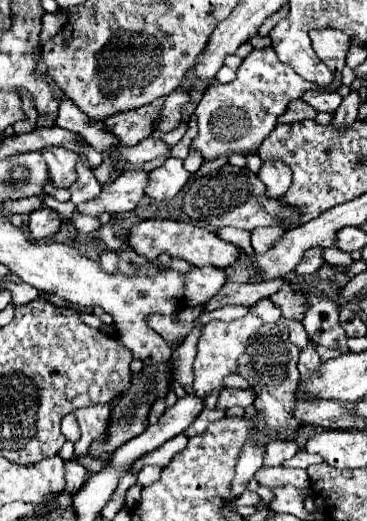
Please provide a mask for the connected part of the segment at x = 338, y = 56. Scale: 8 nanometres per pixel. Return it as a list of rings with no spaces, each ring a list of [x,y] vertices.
[[[319,29],[313,31],[313,43],[315,43],[315,53],[319,59],[335,73],[335,79],[331,85],[327,85],[327,91],[337,91],[341,85],[341,69],[345,67],[345,55],[351,45],[349,35],[337,29]]]

